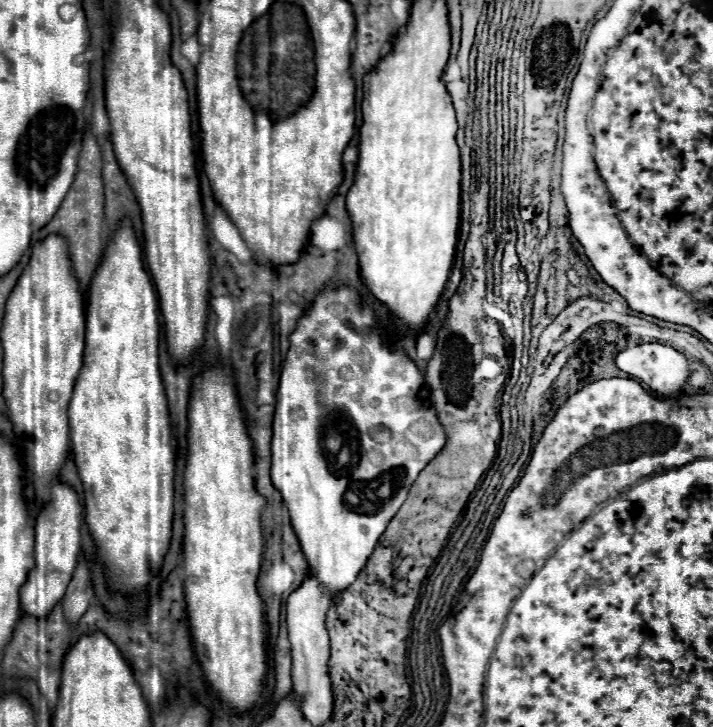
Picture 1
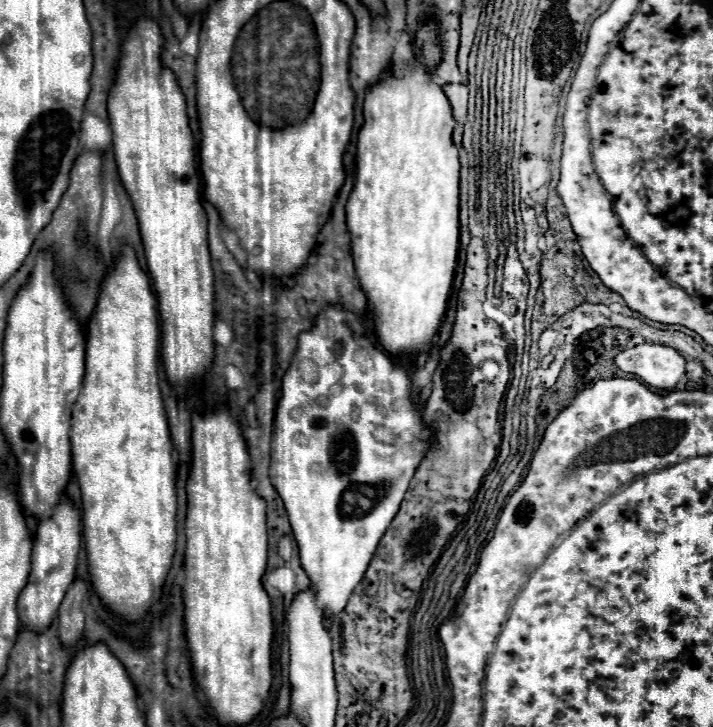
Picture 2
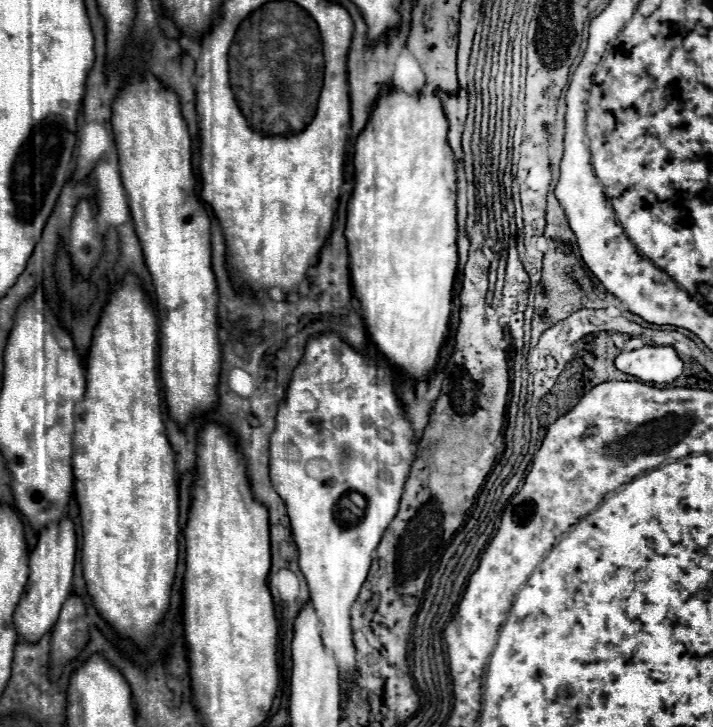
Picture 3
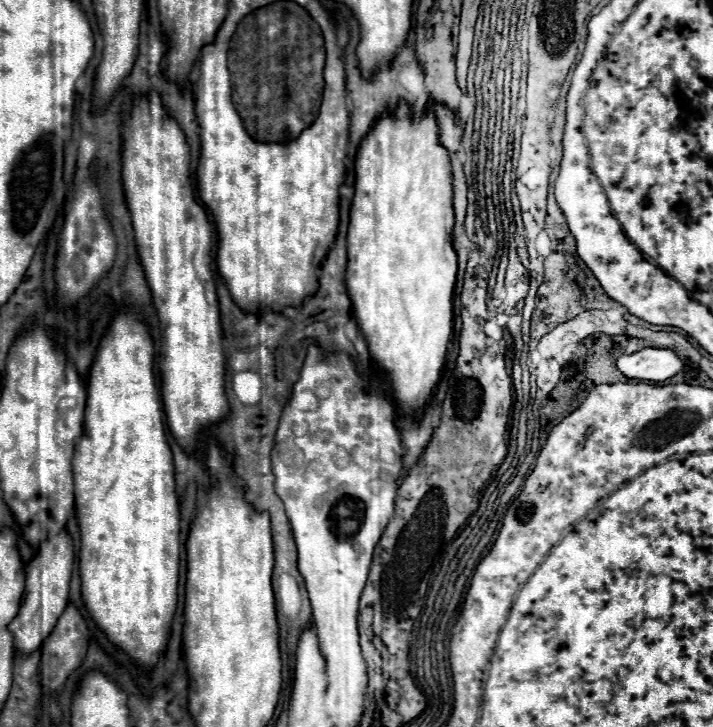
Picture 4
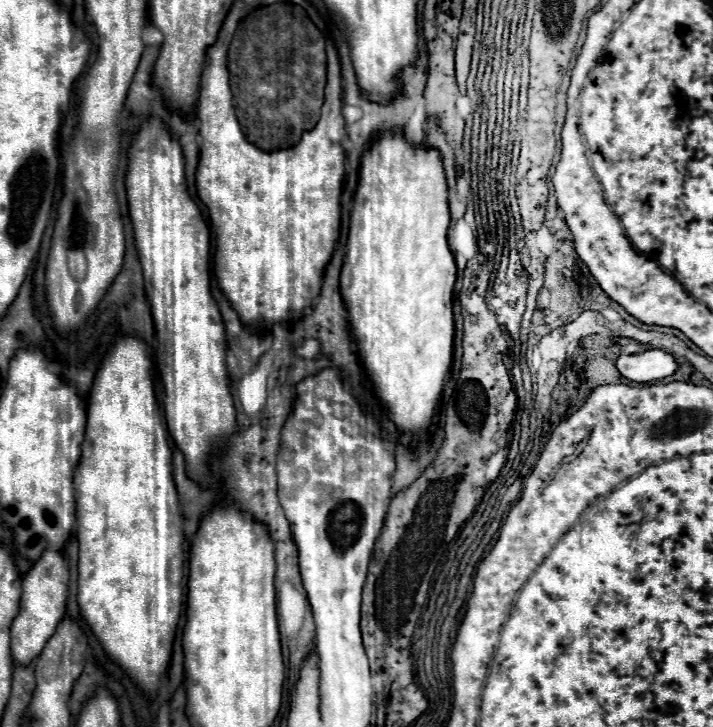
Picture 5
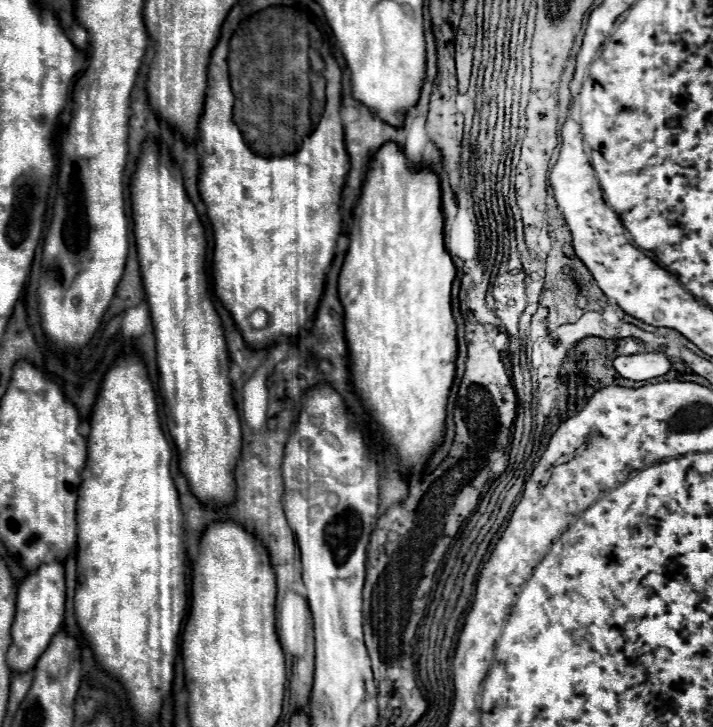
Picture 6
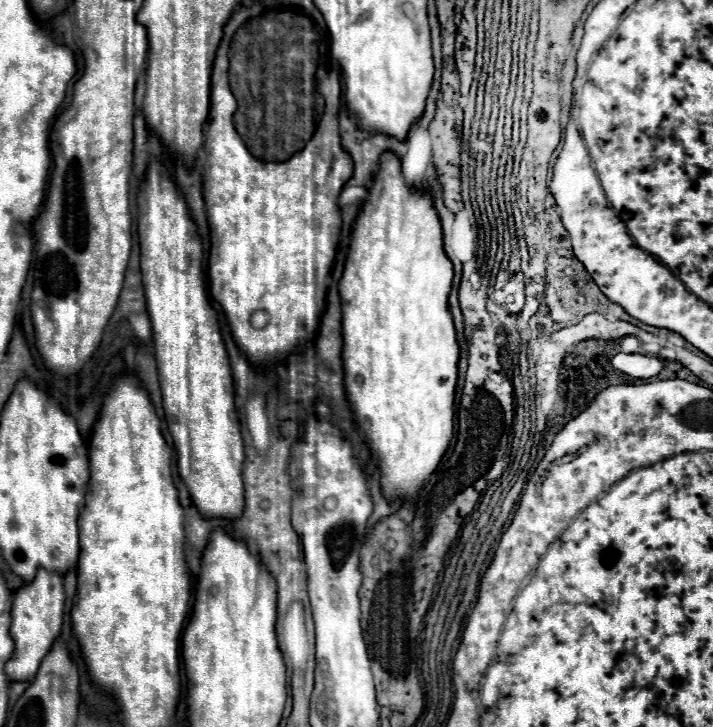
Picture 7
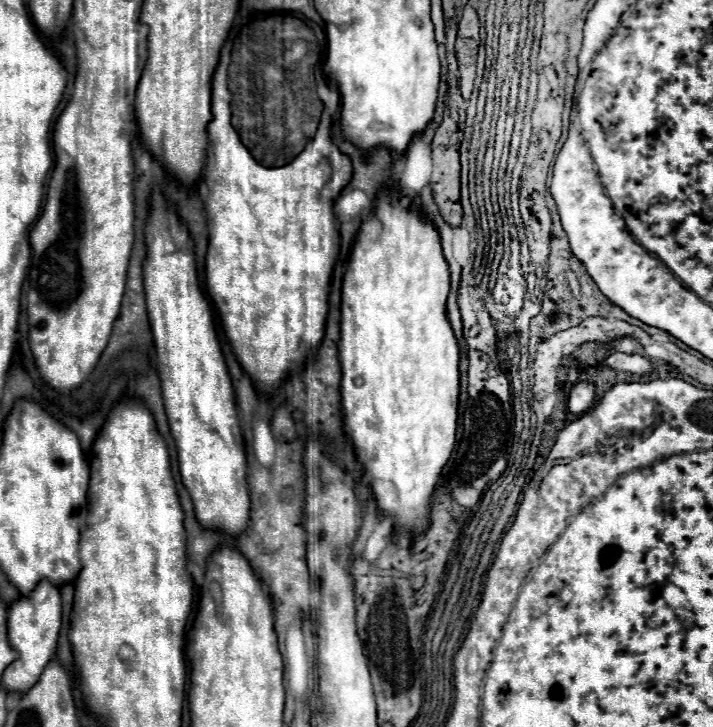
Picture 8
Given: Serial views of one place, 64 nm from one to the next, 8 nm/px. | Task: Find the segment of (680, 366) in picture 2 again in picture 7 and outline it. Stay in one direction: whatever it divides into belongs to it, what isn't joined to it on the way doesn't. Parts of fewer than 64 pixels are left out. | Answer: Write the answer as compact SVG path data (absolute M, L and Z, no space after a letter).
M620 352L612 358L612 366L624 374L634 374L634 378L652 378L662 370L664 364L654 356Z

